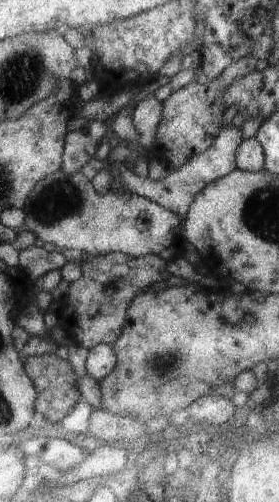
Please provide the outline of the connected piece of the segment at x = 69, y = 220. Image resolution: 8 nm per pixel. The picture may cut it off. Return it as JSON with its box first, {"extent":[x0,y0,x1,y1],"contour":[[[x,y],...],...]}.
{"extent":[24,169,186,262],"contour":[[[62,169],[55,175],[46,176],[34,188],[30,199],[33,201],[32,211],[27,212],[24,229],[31,231],[35,236],[46,243],[52,243],[56,249],[67,252],[71,249],[79,249],[84,256],[98,256],[110,251],[122,252],[126,255],[139,258],[148,254],[159,255],[167,262],[174,261],[178,257],[184,257],[186,249],[186,226],[185,219],[166,209],[159,203],[131,194],[128,191],[118,191],[110,188],[104,196],[96,193],[94,185],[82,172],[69,174]]]}

